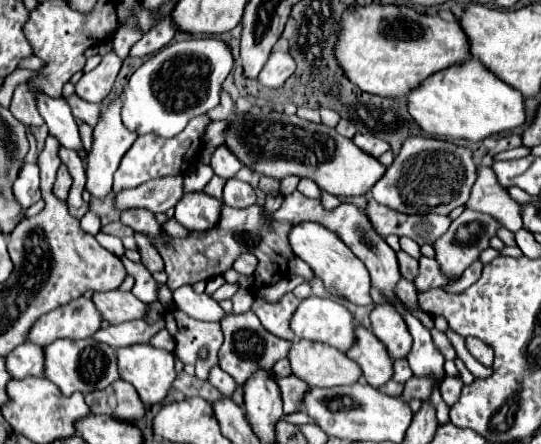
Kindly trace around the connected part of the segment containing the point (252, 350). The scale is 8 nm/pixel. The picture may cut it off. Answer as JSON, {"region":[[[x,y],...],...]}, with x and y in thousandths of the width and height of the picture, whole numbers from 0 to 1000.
{"region":[[[449,705],[449,709],[420,709],[409,723],[409,741],[416,750],[416,773],[405,786],[405,827],[423,840],[438,867],[453,867],[453,858],[479,831],[497,836],[508,813],[530,804],[530,786],[538,786],[538,768],[523,768],[501,750],[475,723],[471,705]]]}

